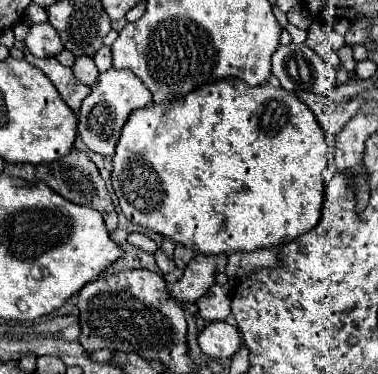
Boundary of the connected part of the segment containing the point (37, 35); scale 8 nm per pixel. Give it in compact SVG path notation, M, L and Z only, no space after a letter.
M47 22L45 24L33 24L31 30L29 30L29 34L27 34L27 38L25 38L25 44L27 44L29 52L35 58L57 56L63 50L61 38L57 36L55 28L49 26Z

